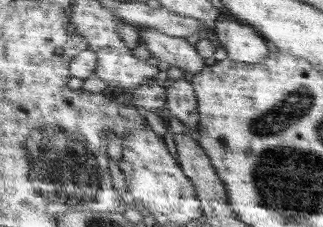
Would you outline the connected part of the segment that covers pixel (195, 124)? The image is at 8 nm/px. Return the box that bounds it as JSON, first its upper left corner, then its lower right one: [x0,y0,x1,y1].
[160,78,200,130]

